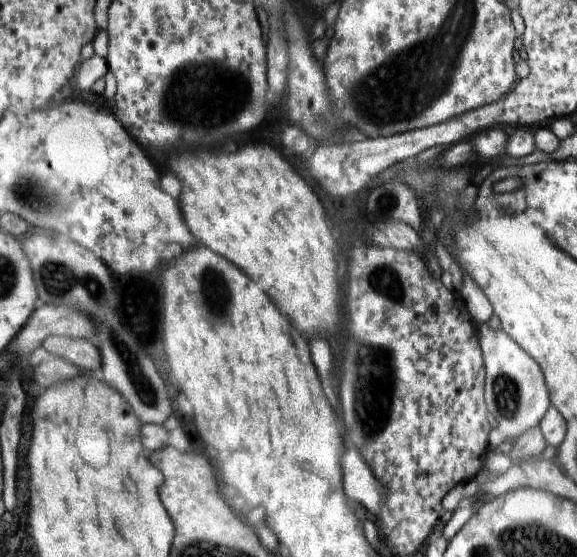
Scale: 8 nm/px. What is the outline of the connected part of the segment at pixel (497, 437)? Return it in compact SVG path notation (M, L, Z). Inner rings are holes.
M487 322L480 324L480 338L484 338L484 366L487 366L486 398L496 428L492 429L492 448L502 442L515 442L524 432L536 428L551 406L551 394L538 362L516 344L505 330L493 329Z

